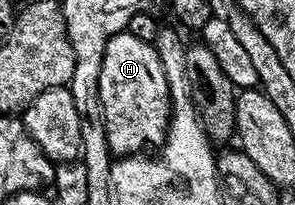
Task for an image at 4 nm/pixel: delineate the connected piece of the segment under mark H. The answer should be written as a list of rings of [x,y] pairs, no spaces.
[[[125,29],[120,34],[110,37],[106,53],[102,57],[102,73],[98,73],[98,97],[102,105],[102,117],[106,125],[106,141],[113,156],[127,157],[145,149],[159,148],[168,136],[168,123],[172,120],[172,94],[168,92],[166,73],[158,57],[155,46]]]

